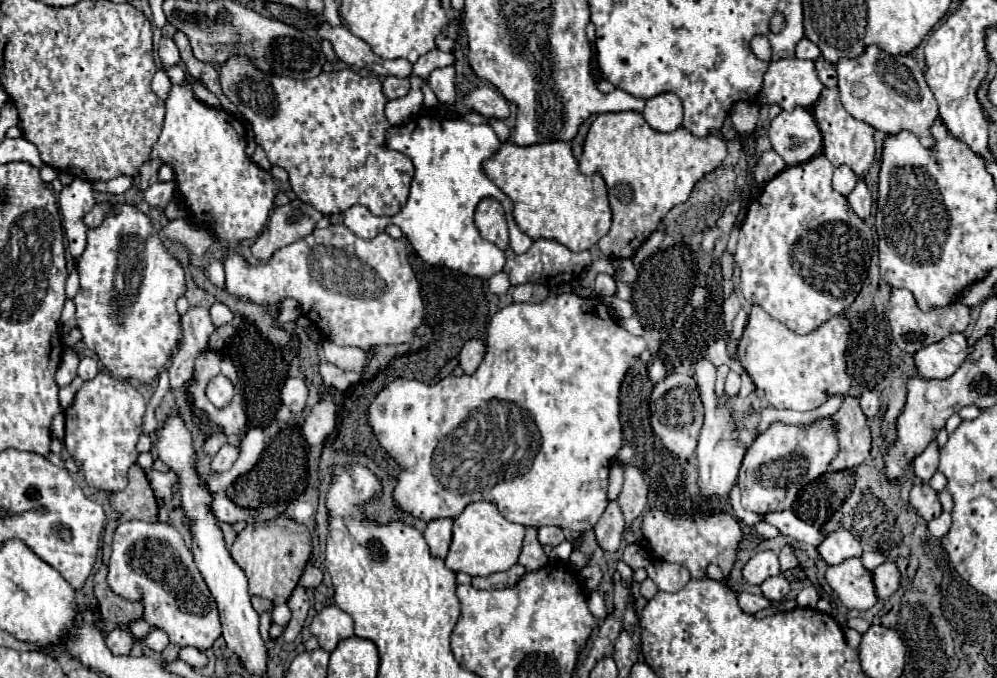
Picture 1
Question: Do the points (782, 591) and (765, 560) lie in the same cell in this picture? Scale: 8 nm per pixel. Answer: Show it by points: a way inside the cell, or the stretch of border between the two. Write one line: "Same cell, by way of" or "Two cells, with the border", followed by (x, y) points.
Two cells, with the border (757, 588), (760, 585), (762, 585), (762, 583), (764, 583), (766, 579), (781, 574)

